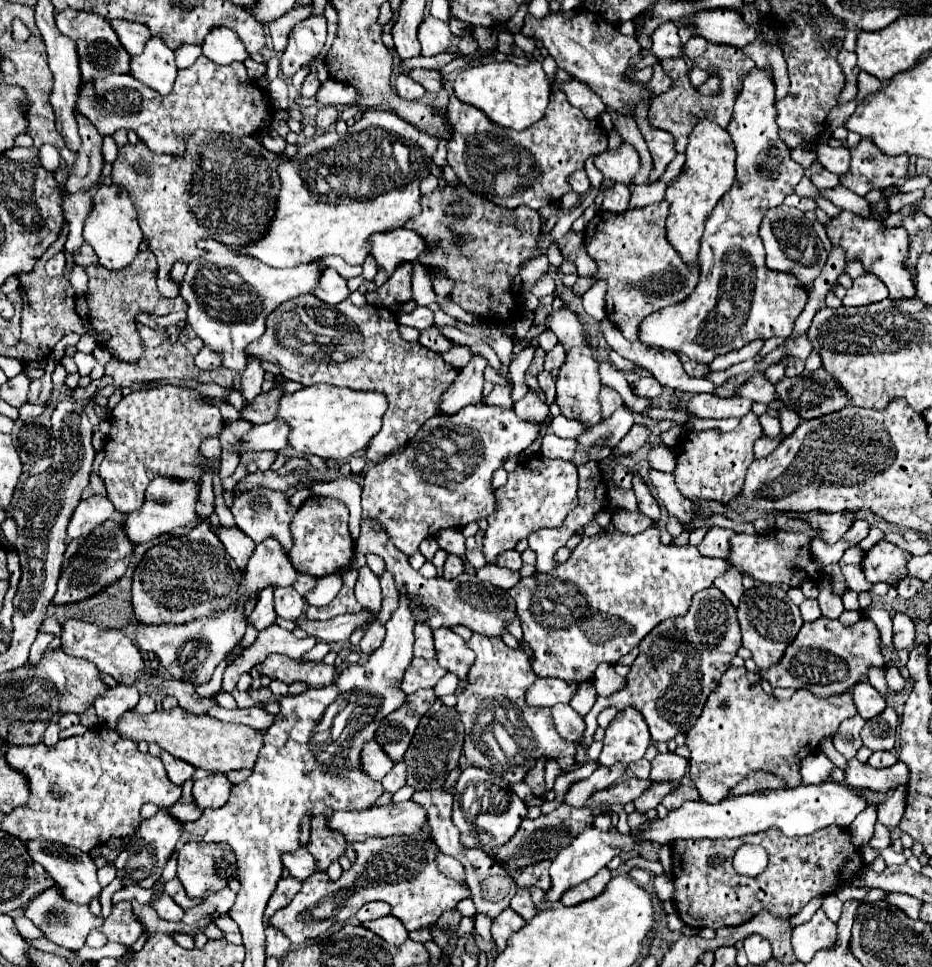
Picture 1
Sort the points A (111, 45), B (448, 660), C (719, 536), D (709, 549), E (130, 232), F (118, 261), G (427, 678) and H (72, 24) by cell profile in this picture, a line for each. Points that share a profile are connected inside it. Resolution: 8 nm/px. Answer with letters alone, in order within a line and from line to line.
A H
B
C D
E F
G

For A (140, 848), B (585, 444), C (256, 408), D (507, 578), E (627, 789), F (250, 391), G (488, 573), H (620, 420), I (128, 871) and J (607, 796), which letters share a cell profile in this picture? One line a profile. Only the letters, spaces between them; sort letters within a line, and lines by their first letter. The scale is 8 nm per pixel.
A I
B H
C
D G
E J
F

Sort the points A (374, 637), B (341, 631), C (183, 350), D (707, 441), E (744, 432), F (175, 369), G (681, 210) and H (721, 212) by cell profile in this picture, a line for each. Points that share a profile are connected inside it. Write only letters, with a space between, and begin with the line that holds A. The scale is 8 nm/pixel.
A
B
C F
D E
G
H

